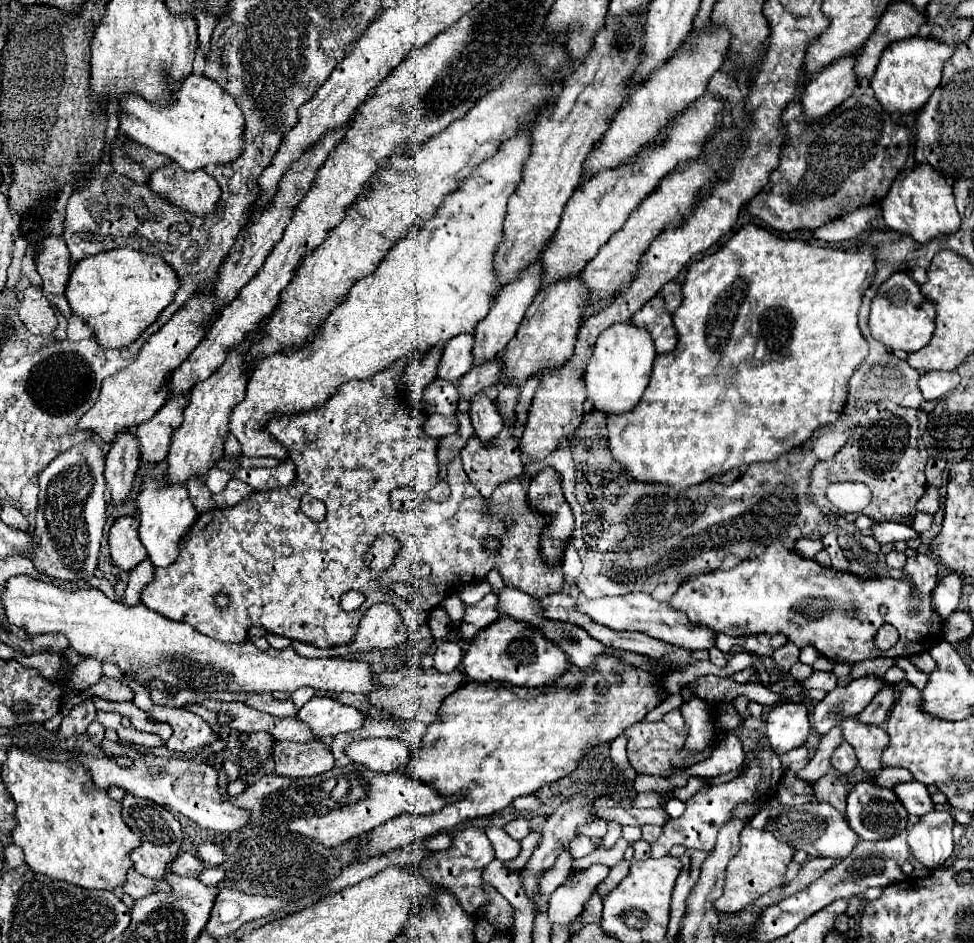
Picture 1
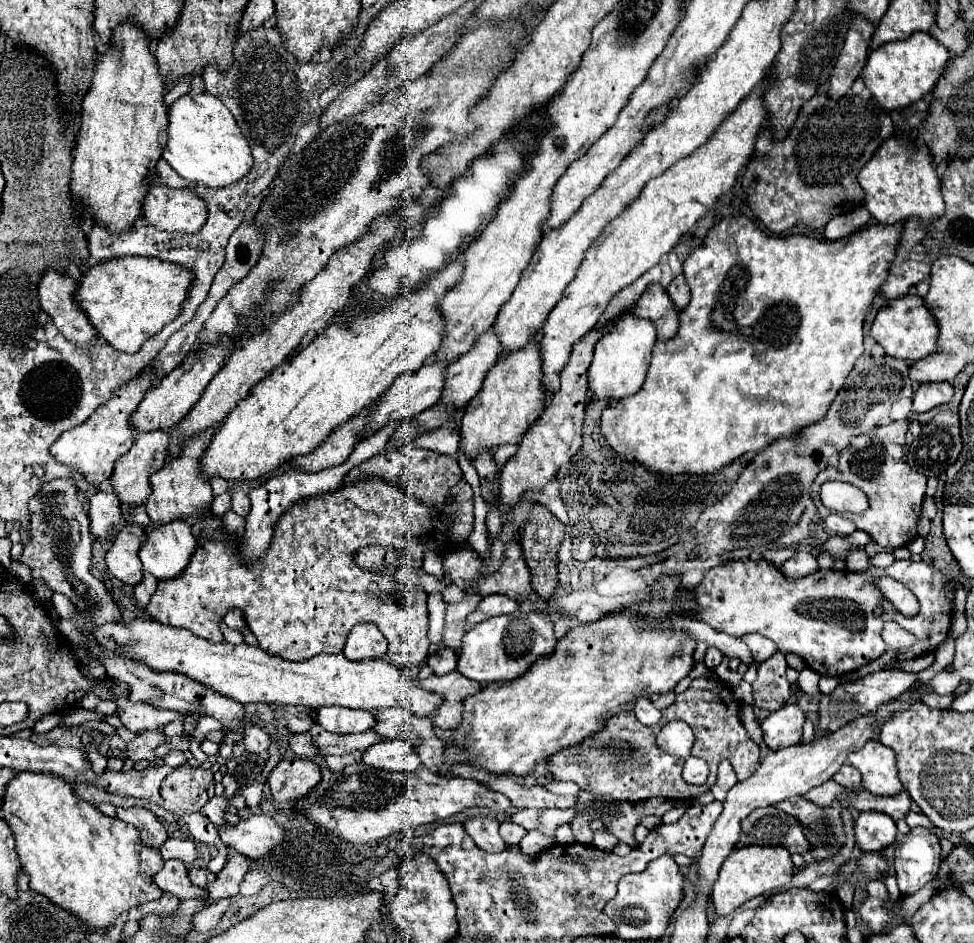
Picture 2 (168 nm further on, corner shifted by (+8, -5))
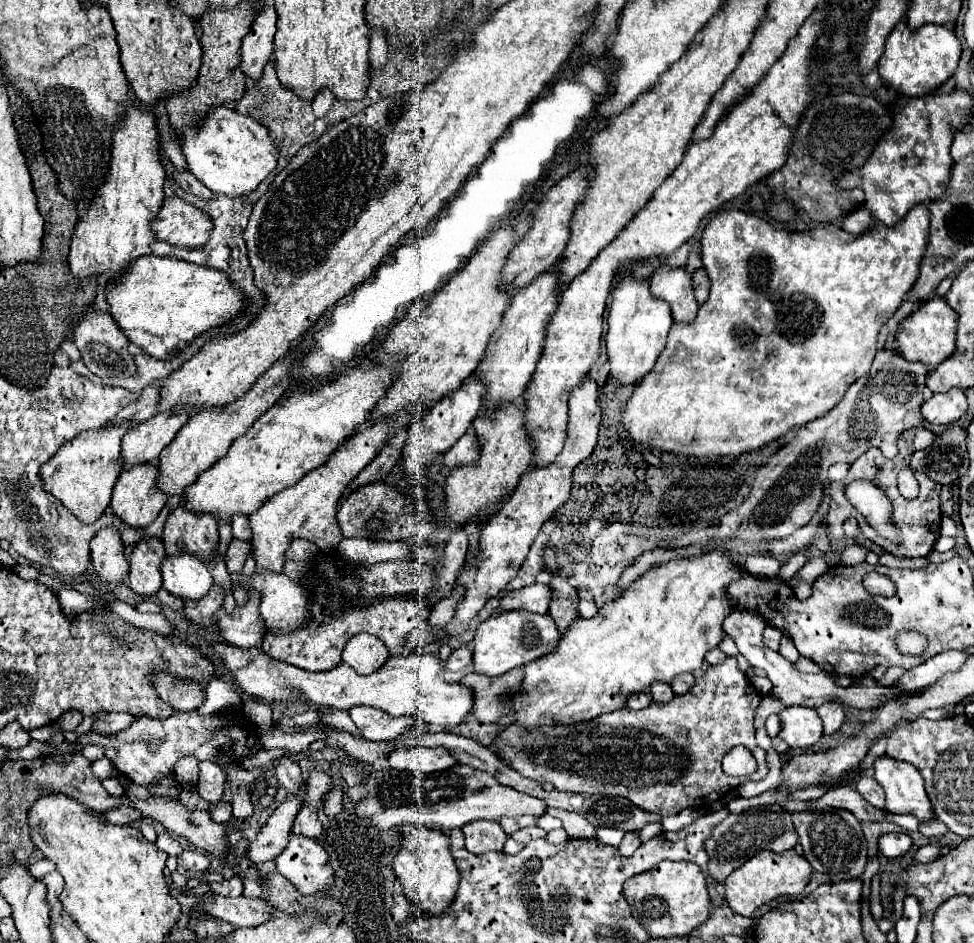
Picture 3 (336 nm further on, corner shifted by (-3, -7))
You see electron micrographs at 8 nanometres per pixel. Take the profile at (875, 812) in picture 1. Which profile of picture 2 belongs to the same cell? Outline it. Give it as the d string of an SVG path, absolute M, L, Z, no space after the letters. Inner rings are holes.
M863 812L855 820L855 838L857 846L863 852L879 852L895 842L897 826L895 822L881 812Z

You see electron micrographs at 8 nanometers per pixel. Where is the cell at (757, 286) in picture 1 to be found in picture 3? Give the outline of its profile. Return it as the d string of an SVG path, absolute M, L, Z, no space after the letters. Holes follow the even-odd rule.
M928 206L912 208L902 222L898 222L894 228L888 228L882 222L876 222L872 230L852 236L844 232L838 226L832 224L820 224L812 228L810 232L786 232L776 230L766 220L746 214L740 210L726 210L710 220L702 234L702 264L710 278L710 296L708 300L698 308L698 316L692 324L672 324L668 334L668 344L664 352L660 354L654 370L646 374L634 388L626 410L622 414L622 424L626 426L626 432L640 444L660 448L664 452L684 456L684 458L720 458L720 456L742 456L746 452L758 450L792 428L804 426L814 418L820 418L828 414L846 394L850 384L854 384L858 378L868 374L874 354L876 354L876 340L878 332L884 326L884 322L898 310L898 306L904 300L904 294L912 288L912 282L918 278L918 266L926 250L928 242L928 222L930 212Z

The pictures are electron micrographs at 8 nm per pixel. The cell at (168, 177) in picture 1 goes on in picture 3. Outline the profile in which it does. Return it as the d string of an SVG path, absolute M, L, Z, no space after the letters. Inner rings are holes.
M170 196L164 200L152 228L160 240L166 240L172 246L196 248L210 240L212 220L194 204L178 196Z

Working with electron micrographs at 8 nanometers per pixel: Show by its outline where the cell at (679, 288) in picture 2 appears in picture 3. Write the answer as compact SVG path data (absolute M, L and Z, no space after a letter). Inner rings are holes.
M702 268L692 274L692 286L694 286L694 294L696 294L698 304L702 304L708 298L708 288L710 288L708 276L706 276L706 272Z

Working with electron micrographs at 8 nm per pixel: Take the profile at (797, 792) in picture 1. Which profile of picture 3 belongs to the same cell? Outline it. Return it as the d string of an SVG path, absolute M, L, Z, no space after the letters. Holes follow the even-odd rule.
M810 810L792 812L794 828L804 848L804 858L820 874L828 874L832 880L860 878L866 868L866 840L860 822L846 810Z

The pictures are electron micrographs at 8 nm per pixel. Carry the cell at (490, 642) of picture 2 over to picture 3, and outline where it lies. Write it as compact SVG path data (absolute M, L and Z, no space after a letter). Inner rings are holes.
M502 612L494 614L486 622L482 622L474 636L474 668L484 676L502 676L512 668L520 668L546 652L552 652L560 640L560 632L550 618L550 614L532 614L532 612Z

